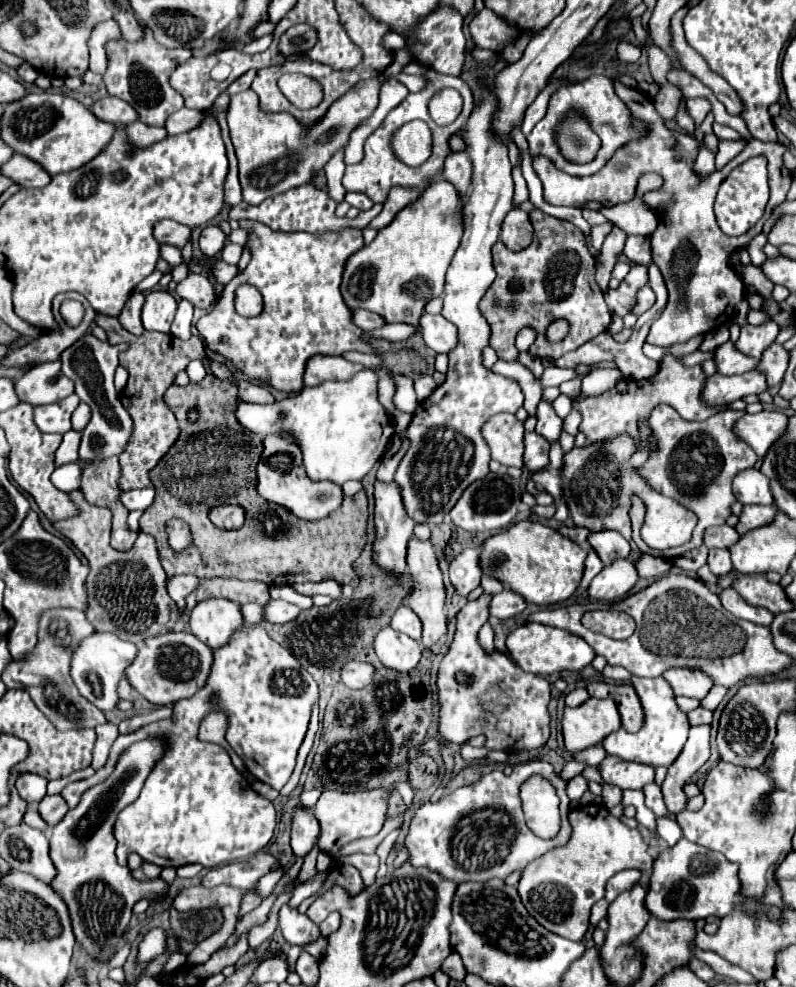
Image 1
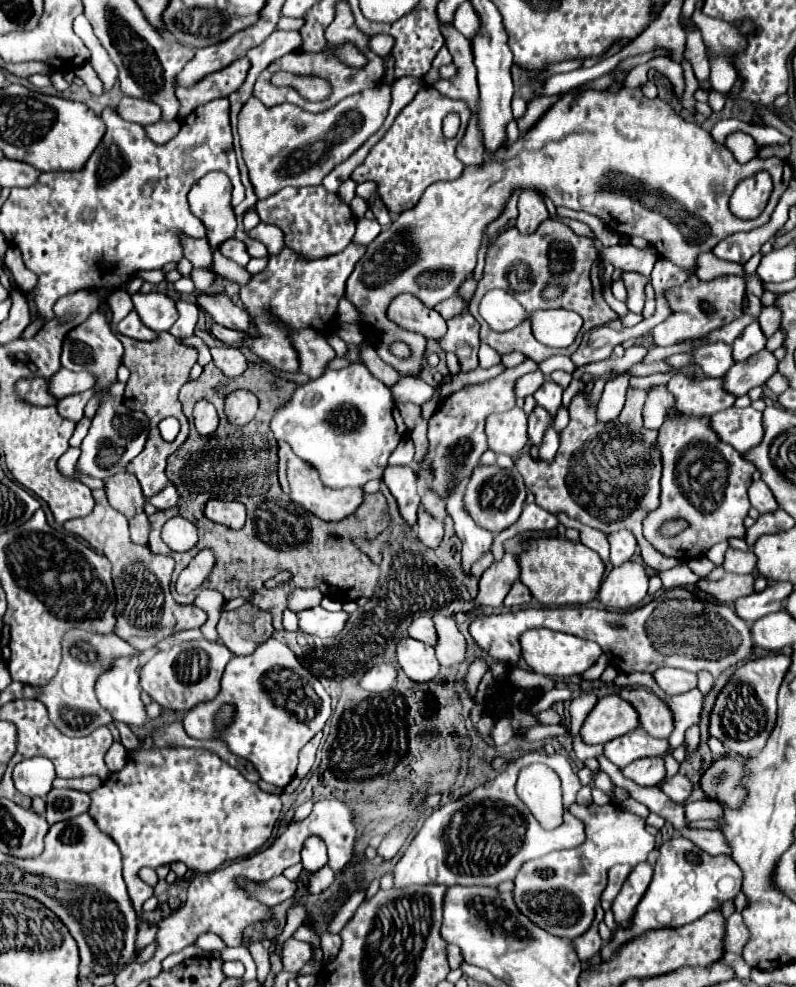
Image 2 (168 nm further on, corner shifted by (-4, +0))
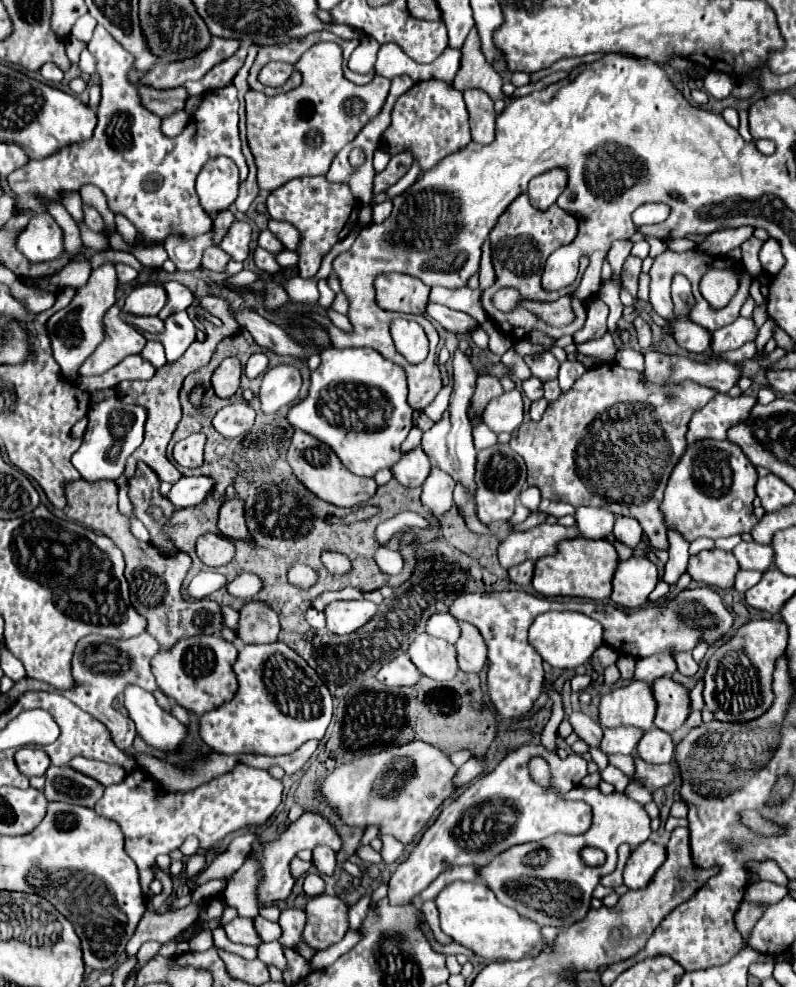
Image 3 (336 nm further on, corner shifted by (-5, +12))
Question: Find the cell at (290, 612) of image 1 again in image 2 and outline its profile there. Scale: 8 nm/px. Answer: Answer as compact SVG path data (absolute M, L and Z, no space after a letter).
M321 606L297 612L299 630L307 634L317 634L319 638L337 636L347 620L345 612L327 612Z

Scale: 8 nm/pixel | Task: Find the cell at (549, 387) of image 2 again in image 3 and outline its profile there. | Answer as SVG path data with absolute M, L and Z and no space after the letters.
M550 350L542 352L542 354L534 354L534 356L524 356L528 368L532 370L534 376L538 376L542 382L546 380L554 380L558 376L558 368L560 362L554 358L554 354Z

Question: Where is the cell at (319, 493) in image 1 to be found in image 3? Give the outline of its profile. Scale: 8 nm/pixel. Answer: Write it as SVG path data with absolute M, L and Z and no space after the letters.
M296 430L290 450L288 450L288 462L294 468L294 474L298 476L298 480L302 480L302 484L306 484L306 488L310 488L310 492L314 492L318 498L342 506L342 508L352 508L358 506L366 500L370 500L376 494L376 482L370 478L360 478L354 476L352 472L348 472L348 468L340 462L340 458L334 454L334 450L328 444L322 444L320 440L316 440L314 436Z

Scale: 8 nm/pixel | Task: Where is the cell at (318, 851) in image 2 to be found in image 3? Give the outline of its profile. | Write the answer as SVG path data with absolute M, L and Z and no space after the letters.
M318 846L314 850L314 866L318 868L320 874L332 876L336 870L336 852L330 852L330 848Z

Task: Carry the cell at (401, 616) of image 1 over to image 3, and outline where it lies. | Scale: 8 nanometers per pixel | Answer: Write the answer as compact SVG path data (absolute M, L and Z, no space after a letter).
M434 614L426 624L426 632L450 644L456 644L460 638L460 626L450 614Z

